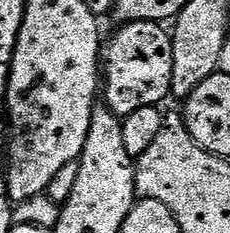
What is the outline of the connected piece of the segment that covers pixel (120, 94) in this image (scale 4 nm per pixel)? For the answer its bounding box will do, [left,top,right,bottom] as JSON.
[104,22,174,119]

